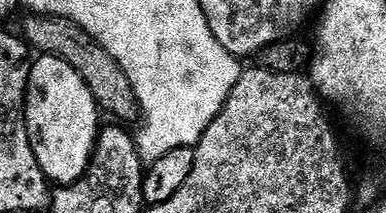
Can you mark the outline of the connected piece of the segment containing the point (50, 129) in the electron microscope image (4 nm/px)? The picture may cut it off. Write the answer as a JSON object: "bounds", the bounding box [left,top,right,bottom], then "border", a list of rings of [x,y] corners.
{"bounds":[26,55,100,187],"border":[[[42,55],[31,64],[26,88],[26,126],[36,163],[40,163],[47,182],[58,187],[74,185],[84,176],[98,144],[98,117],[100,110],[92,91],[88,91],[88,83],[64,59]]]}

